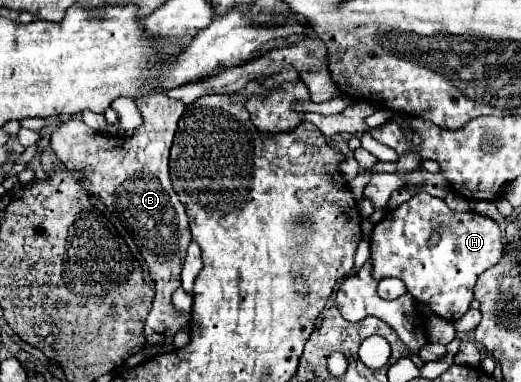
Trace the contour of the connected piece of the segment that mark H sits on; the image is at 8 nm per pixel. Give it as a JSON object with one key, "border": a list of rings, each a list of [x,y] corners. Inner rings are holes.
{"border":[[[424,191],[402,203],[398,209],[388,211],[386,217],[372,229],[372,277],[378,281],[384,277],[396,277],[404,281],[408,293],[416,301],[428,303],[430,309],[446,321],[458,321],[468,311],[470,301],[474,299],[474,285],[478,275],[494,267],[502,253],[502,231],[492,219],[484,219],[484,215],[478,213],[456,213],[442,199],[436,199]],[[434,231],[440,233],[440,241],[430,245],[428,241]]]}

